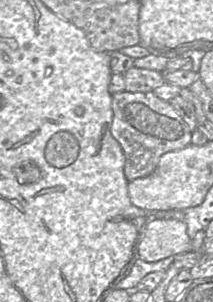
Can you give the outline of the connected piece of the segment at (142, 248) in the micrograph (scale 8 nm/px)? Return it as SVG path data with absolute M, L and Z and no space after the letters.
M152 217L147 221L139 242L138 258L146 262L157 262L190 252L191 240L184 221Z

